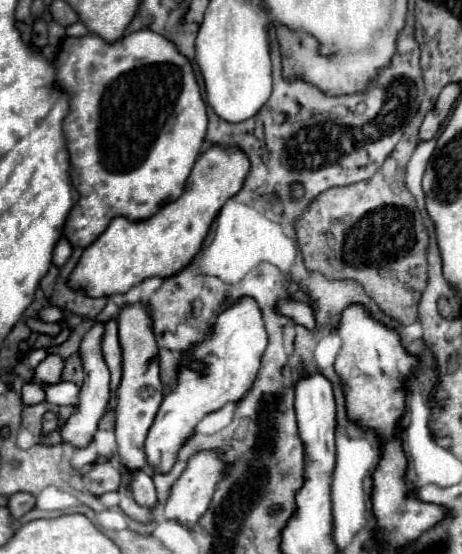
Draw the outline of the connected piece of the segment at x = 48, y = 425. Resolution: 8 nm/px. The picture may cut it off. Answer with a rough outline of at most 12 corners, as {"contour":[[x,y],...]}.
{"contour":[[47,411],[41,421],[43,435],[59,427],[59,417]]}

